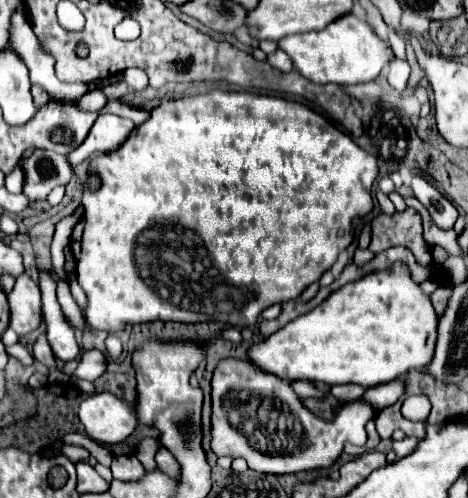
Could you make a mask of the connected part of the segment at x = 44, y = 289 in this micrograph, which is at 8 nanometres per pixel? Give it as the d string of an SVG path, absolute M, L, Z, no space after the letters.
M39 270L39 288L43 294L43 320L47 322L47 340L51 350L61 360L73 360L81 348L75 338L73 326L65 320L55 296L55 280L47 270Z

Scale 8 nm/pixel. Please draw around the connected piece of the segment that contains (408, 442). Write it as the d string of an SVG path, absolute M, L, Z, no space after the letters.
M405 436L401 442L393 442L393 450L395 450L397 458L403 458L403 456L409 456L417 448L419 442L421 442L421 438L417 438L417 436Z

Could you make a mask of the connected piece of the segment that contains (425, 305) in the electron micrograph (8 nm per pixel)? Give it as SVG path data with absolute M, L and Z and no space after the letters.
M395 264L395 268L367 274L357 282L349 282L339 290L331 292L325 302L321 302L315 310L291 320L281 330L273 332L269 338L255 342L247 348L247 360L261 368L263 372L275 374L277 378L295 382L295 380L311 380L323 382L327 386L333 384L361 384L363 388L391 382L413 368L427 366L433 358L435 340L437 340L437 314L427 294L419 290L419 284L411 280L407 268L403 264Z

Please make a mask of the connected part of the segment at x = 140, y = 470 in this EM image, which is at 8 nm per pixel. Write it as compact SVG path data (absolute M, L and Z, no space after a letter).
M133 454L115 456L111 470L113 470L113 478L117 478L117 480L141 480L147 474L143 464Z

